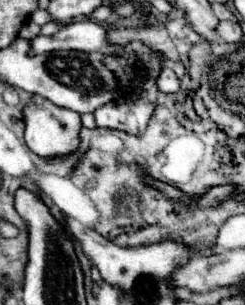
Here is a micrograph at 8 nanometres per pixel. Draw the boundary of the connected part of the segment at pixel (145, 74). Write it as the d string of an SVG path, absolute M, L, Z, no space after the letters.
M128 42L126 46L120 48L120 54L116 56L106 56L104 66L114 74L116 78L116 90L118 94L124 98L122 104L118 102L108 102L104 106L100 106L94 116L96 116L96 124L104 126L104 128L114 128L114 130L124 130L130 134L140 136L146 130L146 124L152 116L152 112L158 106L158 76L162 72L162 66L166 62L166 58L160 52L154 52L148 44L142 42Z

